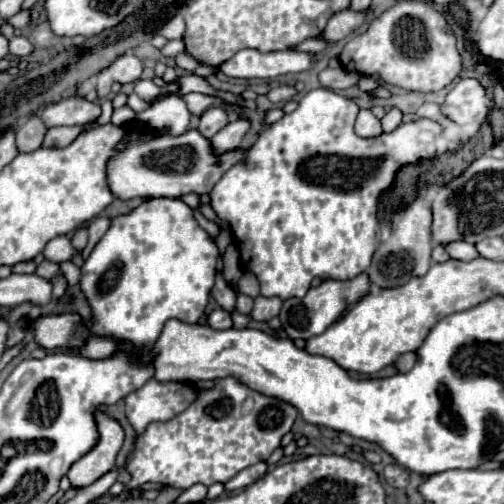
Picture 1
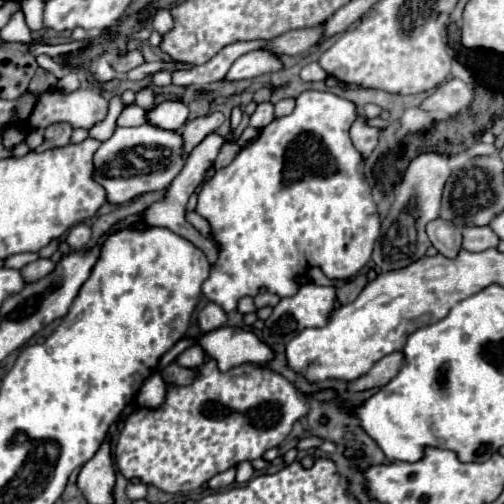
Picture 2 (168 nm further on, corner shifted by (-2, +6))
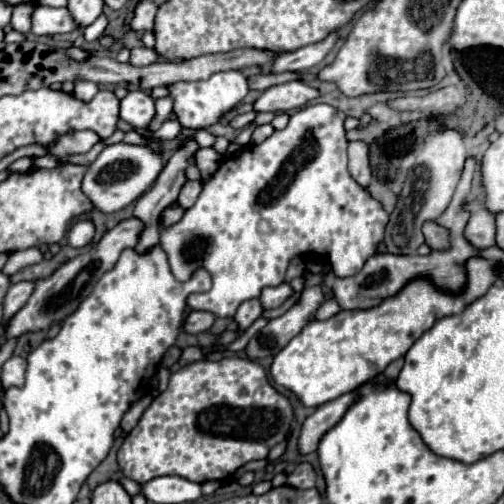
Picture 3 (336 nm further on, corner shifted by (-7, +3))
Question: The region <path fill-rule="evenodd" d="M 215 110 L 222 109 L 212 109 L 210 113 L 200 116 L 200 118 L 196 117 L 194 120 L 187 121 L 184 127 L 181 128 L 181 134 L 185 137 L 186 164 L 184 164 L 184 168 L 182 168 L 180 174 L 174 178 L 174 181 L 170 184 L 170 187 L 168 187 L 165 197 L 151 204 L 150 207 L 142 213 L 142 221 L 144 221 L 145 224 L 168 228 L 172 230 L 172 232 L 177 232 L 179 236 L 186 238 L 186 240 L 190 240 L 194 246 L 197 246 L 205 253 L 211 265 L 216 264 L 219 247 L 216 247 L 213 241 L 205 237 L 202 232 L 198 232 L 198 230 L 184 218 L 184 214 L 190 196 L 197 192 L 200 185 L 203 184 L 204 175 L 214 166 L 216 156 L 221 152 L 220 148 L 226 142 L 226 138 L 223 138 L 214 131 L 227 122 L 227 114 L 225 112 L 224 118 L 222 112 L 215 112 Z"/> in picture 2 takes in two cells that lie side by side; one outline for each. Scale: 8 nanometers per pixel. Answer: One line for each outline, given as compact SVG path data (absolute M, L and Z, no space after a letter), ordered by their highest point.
M212 109L210 113L200 116L200 118L196 117L194 120L187 121L186 124L184 124L184 127L181 128L181 134L185 137L185 157L187 157L193 148L198 146L206 136L209 136L209 134L212 134L212 132L219 129L221 125L227 122L226 112L224 118L224 114L222 114L222 112L215 112L215 110L222 109Z
M212 132L209 136L206 136L198 146L195 146L190 154L187 156L186 164L184 168L180 171L180 174L174 178L170 187L168 187L165 197L151 204L148 209L142 213L142 221L149 226L159 226L163 228L168 228L172 232L177 232L179 236L190 240L194 246L197 246L205 253L211 265L215 265L218 259L219 247L213 244L211 239L205 237L202 232L198 232L186 218L184 214L186 211L186 206L190 196L198 191L200 185L203 184L204 175L206 172L214 166L214 161L219 152L221 152L221 146L226 142L226 138L220 136L216 132Z

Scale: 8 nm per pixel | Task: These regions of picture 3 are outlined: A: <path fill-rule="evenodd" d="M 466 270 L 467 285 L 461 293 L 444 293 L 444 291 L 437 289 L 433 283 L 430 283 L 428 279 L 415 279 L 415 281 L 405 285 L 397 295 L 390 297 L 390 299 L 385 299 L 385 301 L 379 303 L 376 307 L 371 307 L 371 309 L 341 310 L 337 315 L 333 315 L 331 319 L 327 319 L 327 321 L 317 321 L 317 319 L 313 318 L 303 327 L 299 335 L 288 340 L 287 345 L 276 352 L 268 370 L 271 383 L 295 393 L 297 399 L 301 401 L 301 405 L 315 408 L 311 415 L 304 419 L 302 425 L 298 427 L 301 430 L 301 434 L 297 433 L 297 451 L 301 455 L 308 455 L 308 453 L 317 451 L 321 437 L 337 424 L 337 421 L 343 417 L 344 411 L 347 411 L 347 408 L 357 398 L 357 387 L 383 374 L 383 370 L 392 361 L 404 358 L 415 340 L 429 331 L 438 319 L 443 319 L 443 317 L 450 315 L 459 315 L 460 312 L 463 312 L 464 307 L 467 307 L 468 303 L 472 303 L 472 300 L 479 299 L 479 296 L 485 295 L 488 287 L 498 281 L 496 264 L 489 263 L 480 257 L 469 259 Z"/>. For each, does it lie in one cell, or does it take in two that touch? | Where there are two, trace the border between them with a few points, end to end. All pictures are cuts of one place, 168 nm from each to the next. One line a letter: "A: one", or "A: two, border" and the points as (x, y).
A: two, border (355, 390), (353, 389), (341, 394), (315, 408)

